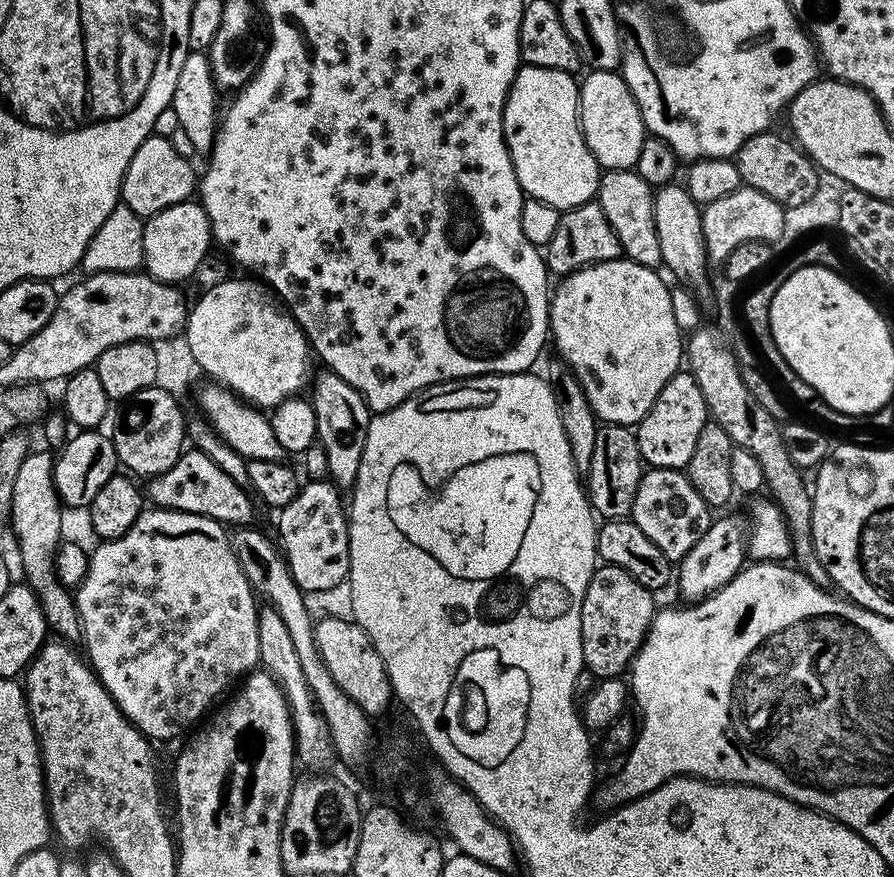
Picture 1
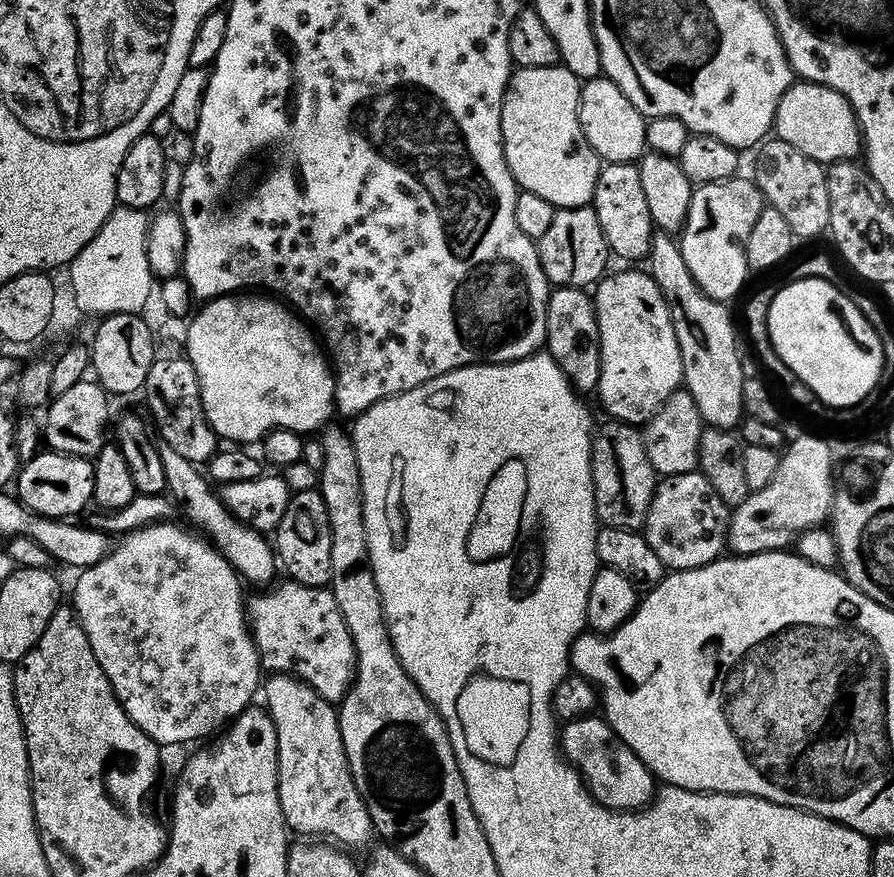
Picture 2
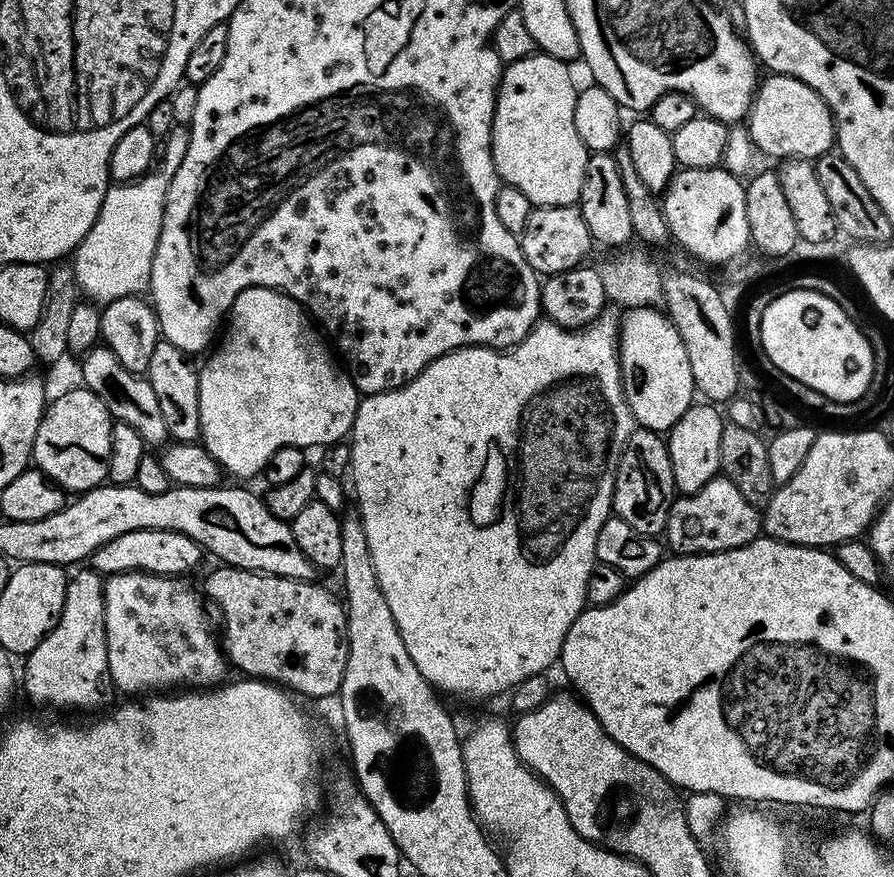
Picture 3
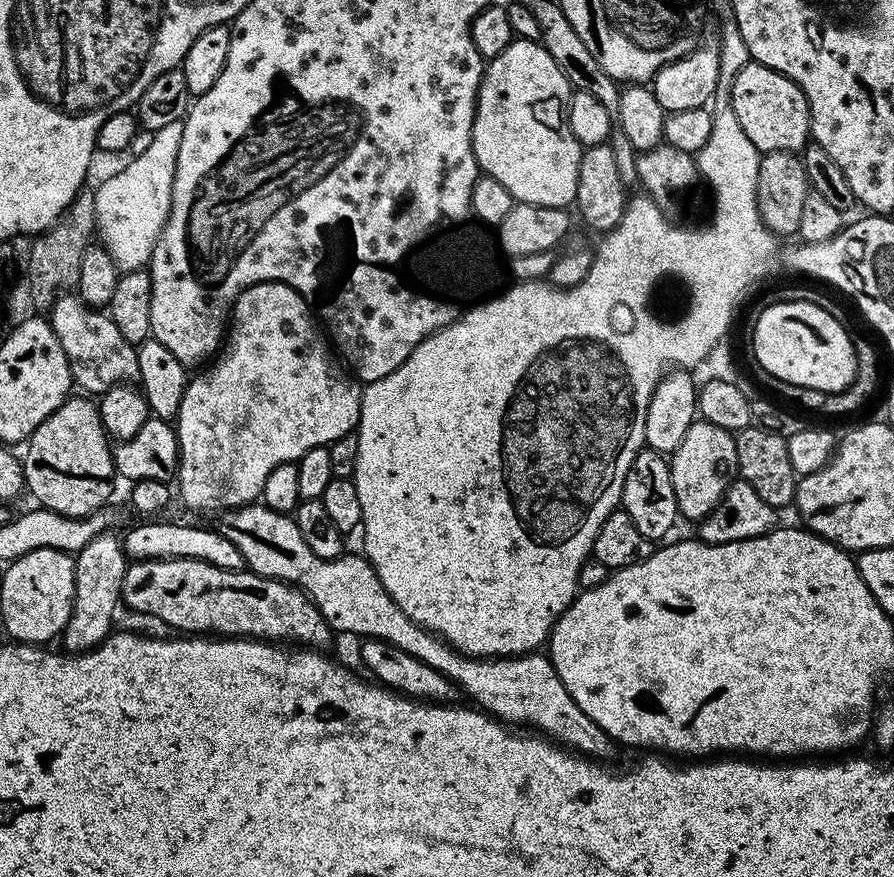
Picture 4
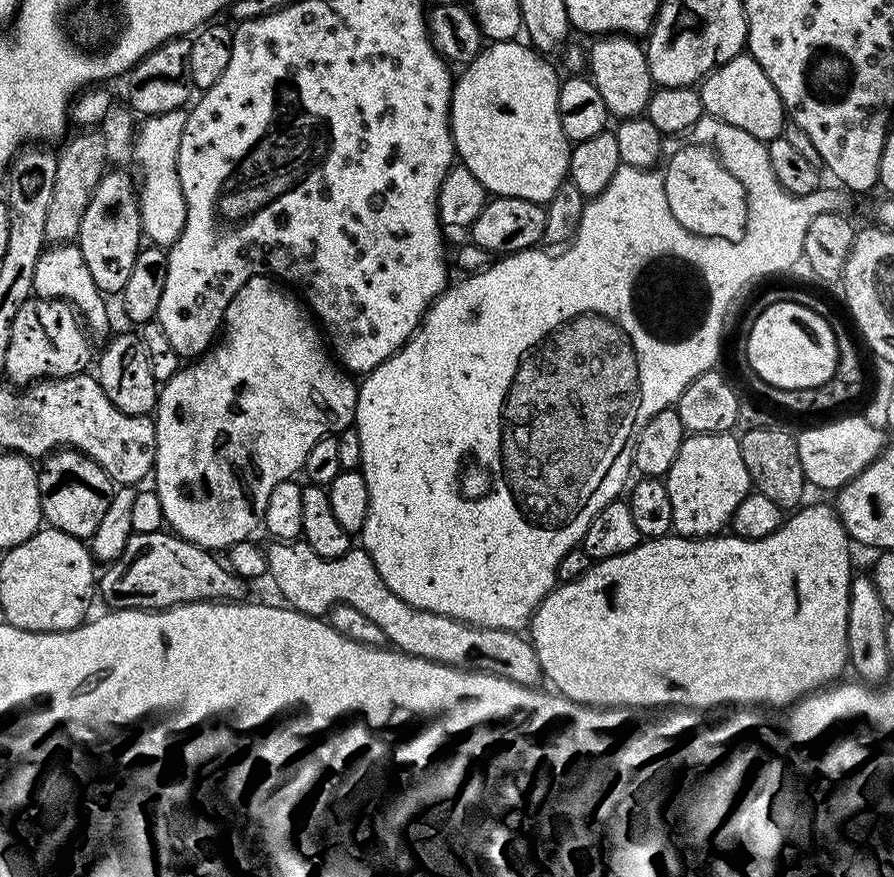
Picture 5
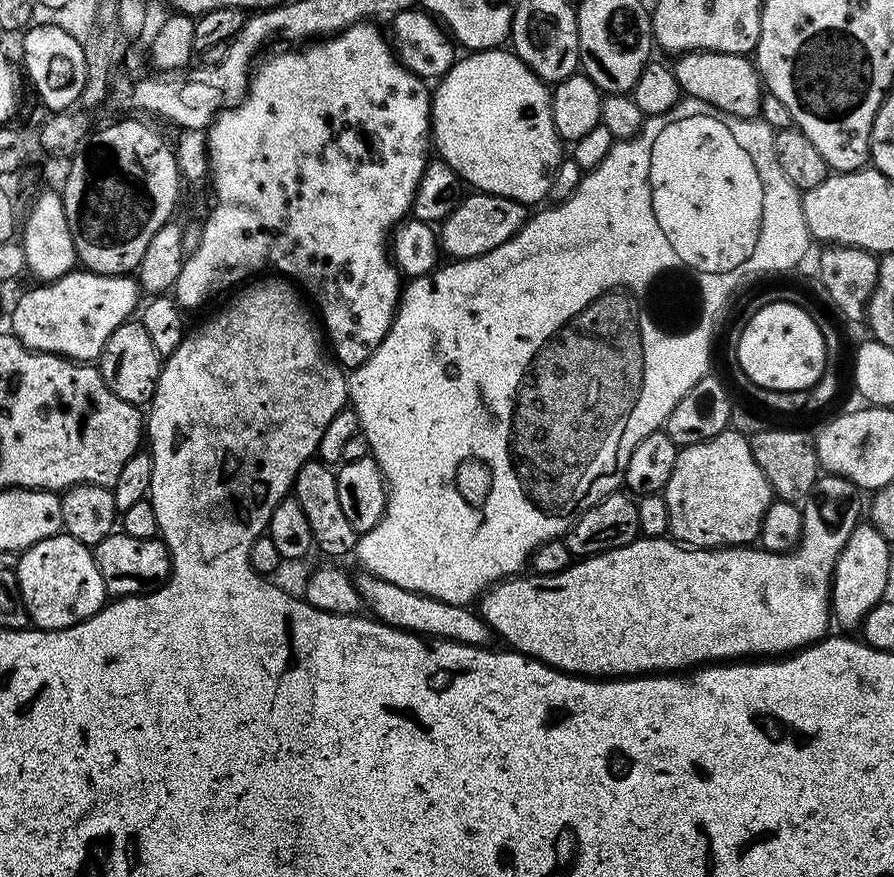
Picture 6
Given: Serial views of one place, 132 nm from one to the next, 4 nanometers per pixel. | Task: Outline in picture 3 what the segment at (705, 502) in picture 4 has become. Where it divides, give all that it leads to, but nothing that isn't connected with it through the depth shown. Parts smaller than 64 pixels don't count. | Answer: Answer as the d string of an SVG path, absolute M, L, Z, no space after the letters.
M693 402L686 414L682 414L682 418L678 418L678 422L674 422L674 426L666 433L677 493L686 496L694 494L720 472L722 430L726 420L721 409L719 412L716 408L719 407L712 402Z

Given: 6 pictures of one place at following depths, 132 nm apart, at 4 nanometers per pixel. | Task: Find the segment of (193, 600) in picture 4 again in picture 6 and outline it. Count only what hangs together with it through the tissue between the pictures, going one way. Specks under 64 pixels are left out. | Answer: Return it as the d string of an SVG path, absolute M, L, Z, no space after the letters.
M114 530L102 542L92 548L92 557L102 574L104 591L109 597L142 596L145 592L155 592L172 571L172 561L168 559L168 547L164 541L150 538L130 538L122 530Z

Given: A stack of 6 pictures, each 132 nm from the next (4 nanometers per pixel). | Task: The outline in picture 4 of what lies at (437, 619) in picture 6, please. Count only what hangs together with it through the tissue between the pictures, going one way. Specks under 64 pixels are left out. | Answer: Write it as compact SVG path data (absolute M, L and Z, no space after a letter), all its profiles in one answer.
M260 502L225 511L221 516L224 517L221 518L220 524L218 523L218 531L226 538L230 538L230 542L234 542L238 550L242 550L245 565L260 576L269 576L272 580L284 580L288 584L295 584L297 588L302 588L316 603L322 618L333 633L353 632L356 638L373 638L390 642L398 650L406 654L414 654L414 658L426 662L426 666L434 666L434 670L455 681L463 693L465 690L474 699L471 701L479 705L483 711L495 716L497 720L509 726L529 724L532 727L529 729L543 734L547 739L569 750L575 750L581 756L604 758L600 756L606 755L611 748L614 748L613 741L600 729L598 722L586 718L586 714L578 710L578 702L574 702L574 698L570 698L570 690L562 686L562 678L558 678L558 670L554 670L551 659L547 655L540 656L539 651L534 651L526 652L522 656L495 658L466 656L462 652L457 652L444 637L437 636L435 632L429 632L421 624L415 624L398 606L398 602L390 598L390 594L384 589L378 574L372 568L372 563L363 555L345 554L339 556L337 560L318 558L318 554L314 554L314 550L306 546L306 538L302 538L296 521L291 515L265 508Z

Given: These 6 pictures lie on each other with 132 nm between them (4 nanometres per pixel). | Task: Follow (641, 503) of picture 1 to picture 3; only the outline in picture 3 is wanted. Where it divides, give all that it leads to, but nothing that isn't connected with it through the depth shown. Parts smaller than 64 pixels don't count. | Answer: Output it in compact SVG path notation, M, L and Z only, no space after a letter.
M723 474L706 482L700 490L689 496L680 494L670 506L662 536L678 556L698 556L701 552L725 552L741 548L748 541L757 539L762 532L761 509L750 506L738 491L738 486Z

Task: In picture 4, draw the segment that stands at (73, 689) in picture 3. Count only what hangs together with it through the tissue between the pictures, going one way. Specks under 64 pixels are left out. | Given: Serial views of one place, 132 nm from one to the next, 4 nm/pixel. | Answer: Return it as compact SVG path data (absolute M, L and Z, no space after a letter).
M108 535L95 536L74 556L74 602L72 613L62 633L62 641L64 640L65 644L63 647L72 654L97 648L114 631L112 619L116 616L116 607L121 607L122 604L120 587L130 560L124 554L121 537Z

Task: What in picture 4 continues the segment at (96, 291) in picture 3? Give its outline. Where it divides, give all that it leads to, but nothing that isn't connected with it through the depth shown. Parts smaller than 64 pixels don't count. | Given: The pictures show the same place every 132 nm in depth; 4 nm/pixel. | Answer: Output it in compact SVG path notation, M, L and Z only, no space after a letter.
M184 120L170 122L170 126L162 126L151 137L148 149L141 156L136 156L117 176L112 176L96 192L96 209L94 215L96 218L96 228L102 235L108 239L108 244L116 248L120 244L120 252L128 256L132 252L132 232L136 236L152 236L156 238L161 235L165 222L168 221L168 213L172 207L172 176L176 173L176 159L178 150L182 142L184 133Z

